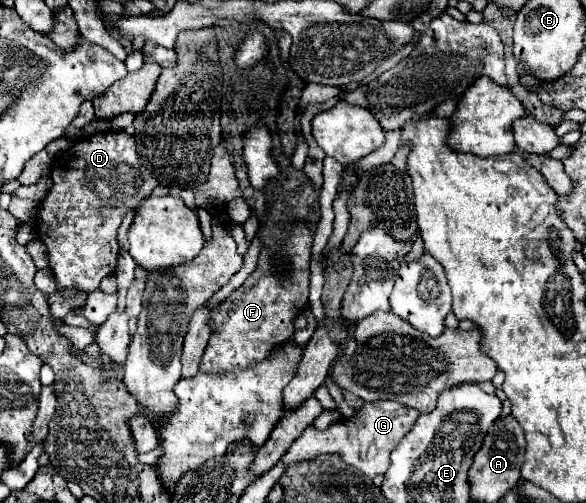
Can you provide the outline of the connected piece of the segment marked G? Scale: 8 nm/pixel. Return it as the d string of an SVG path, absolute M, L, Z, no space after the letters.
M395 400L369 402L369 404L363 404L363 408L359 408L349 420L335 422L327 430L317 430L315 426L309 426L293 442L281 461L287 466L293 462L311 460L319 454L339 454L339 456L343 456L343 460L347 464L365 472L369 478L375 478L377 474L387 472L391 450L397 448L401 438L409 432L409 428L417 420L417 416L419 416L419 412L415 408L403 406Z

